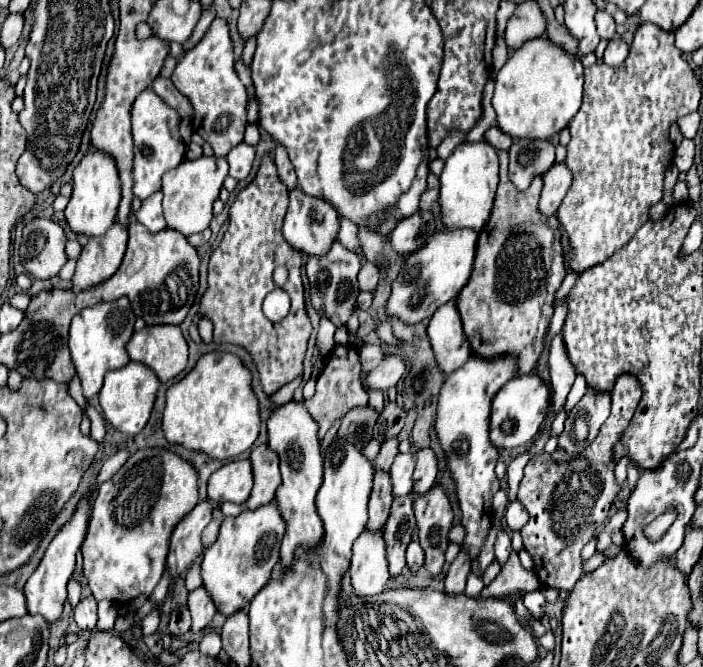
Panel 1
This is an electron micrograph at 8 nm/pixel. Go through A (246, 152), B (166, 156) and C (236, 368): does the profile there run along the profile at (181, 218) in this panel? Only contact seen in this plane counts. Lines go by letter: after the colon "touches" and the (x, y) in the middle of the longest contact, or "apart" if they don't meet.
A: touches (228, 165)
B: touches (167, 171)
C: apart

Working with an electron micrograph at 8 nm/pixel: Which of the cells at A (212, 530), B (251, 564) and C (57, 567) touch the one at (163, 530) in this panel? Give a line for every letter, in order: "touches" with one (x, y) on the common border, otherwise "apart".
A: apart
B: apart
C: touches (87, 529)

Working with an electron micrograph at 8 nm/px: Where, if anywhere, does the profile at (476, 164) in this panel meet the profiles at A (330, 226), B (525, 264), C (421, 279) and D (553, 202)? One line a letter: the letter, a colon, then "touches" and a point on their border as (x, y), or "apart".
A: apart
B: touches (495, 192)
C: touches (462, 228)
D: apart

